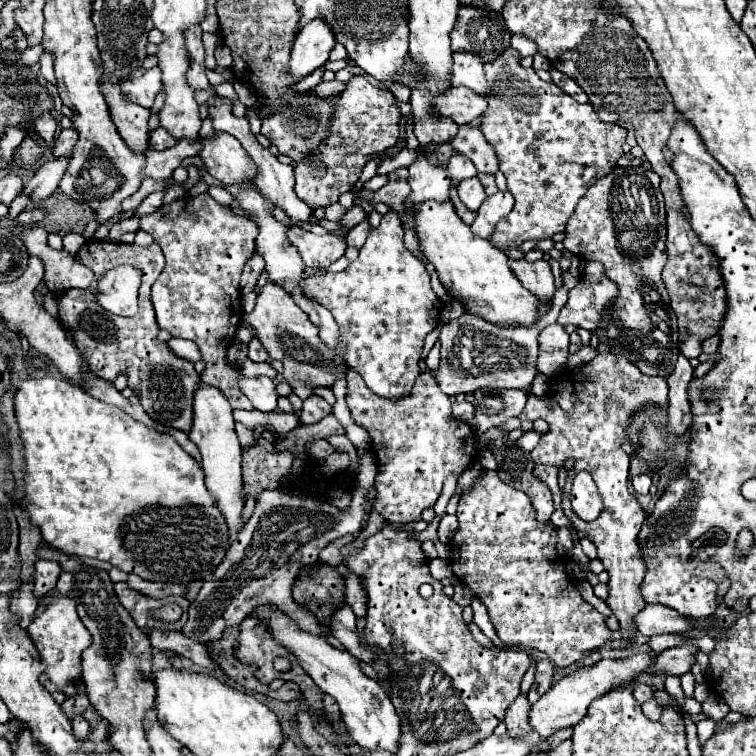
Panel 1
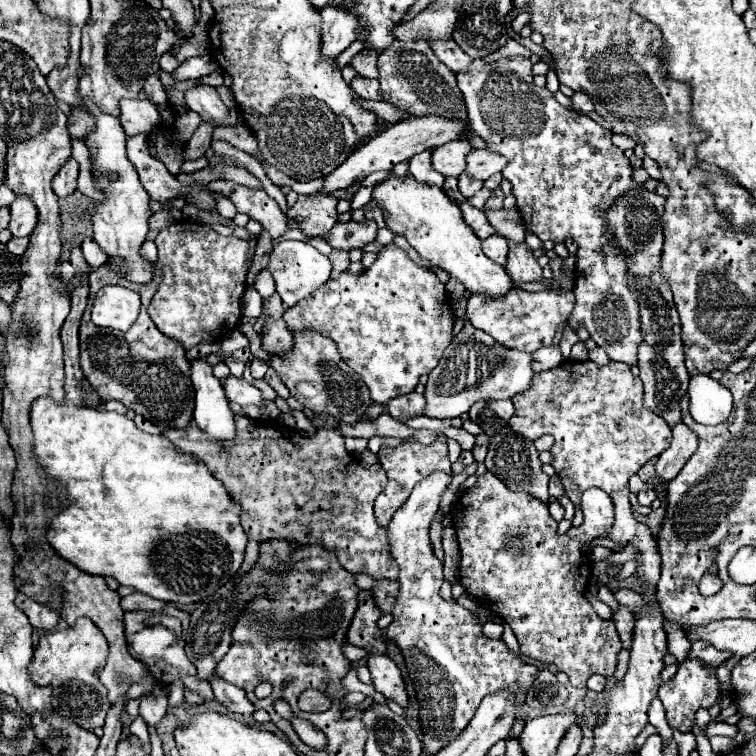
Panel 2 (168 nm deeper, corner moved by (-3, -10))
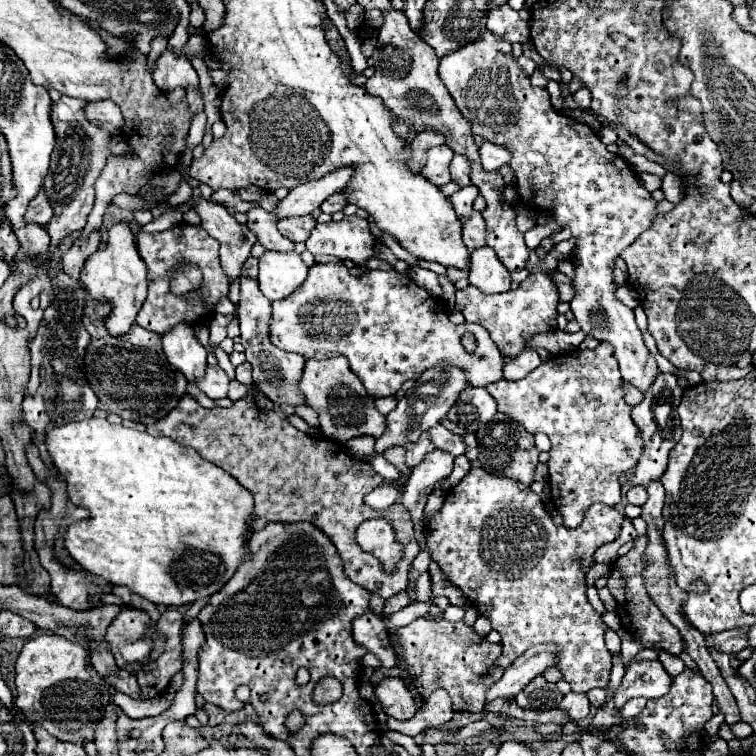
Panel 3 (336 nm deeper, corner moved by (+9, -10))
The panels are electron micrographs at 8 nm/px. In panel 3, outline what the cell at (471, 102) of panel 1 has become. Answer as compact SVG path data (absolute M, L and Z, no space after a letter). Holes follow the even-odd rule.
M342 166L318 180L310 180L306 184L296 186L294 190L290 190L290 194L278 204L278 208L272 214L280 220L284 216L302 216L314 212L328 196L342 192L350 182L350 178L354 176L354 172L356 168Z

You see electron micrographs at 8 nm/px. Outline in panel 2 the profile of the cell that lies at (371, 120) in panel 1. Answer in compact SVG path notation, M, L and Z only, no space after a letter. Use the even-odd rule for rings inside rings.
M300 196L286 214L298 222L306 236L314 238L326 234L336 224L336 204L334 196Z

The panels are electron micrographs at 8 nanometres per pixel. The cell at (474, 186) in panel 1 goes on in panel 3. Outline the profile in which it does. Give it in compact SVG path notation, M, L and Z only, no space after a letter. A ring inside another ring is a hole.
M454 156L450 164L450 176L452 176L452 182L456 182L458 186L470 184L470 164L468 160L464 160L464 156Z

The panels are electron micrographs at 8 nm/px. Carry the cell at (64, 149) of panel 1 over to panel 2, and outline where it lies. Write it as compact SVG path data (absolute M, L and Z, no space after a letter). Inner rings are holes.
M70 158L60 172L54 176L52 188L56 192L58 198L68 198L76 192L76 178L78 178L78 162L74 158Z

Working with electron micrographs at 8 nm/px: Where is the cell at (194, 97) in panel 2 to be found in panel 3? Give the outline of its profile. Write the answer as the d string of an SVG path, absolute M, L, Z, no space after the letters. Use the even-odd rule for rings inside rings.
M164 50L156 60L156 70L152 72L156 86L162 92L172 92L174 88L198 90L198 74L188 58L176 58L170 50Z

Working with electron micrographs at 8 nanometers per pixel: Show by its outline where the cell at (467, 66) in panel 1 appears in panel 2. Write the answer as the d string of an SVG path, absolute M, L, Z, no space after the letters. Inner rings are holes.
M436 40L436 44L430 44L430 48L438 56L438 60L442 60L454 74L468 70L472 62L472 58L466 56L466 52L454 40Z

